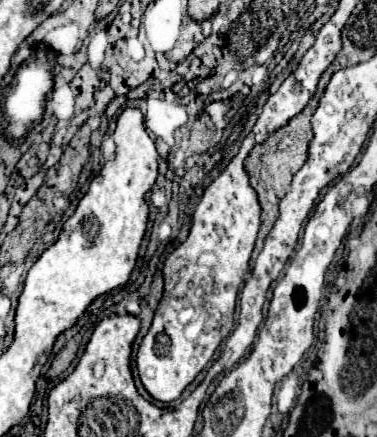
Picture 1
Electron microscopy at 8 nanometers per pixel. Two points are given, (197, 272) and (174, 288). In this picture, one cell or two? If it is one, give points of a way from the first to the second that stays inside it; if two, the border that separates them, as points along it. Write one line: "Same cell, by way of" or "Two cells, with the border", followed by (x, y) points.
Same cell, by way of (191, 272), (177, 289)

